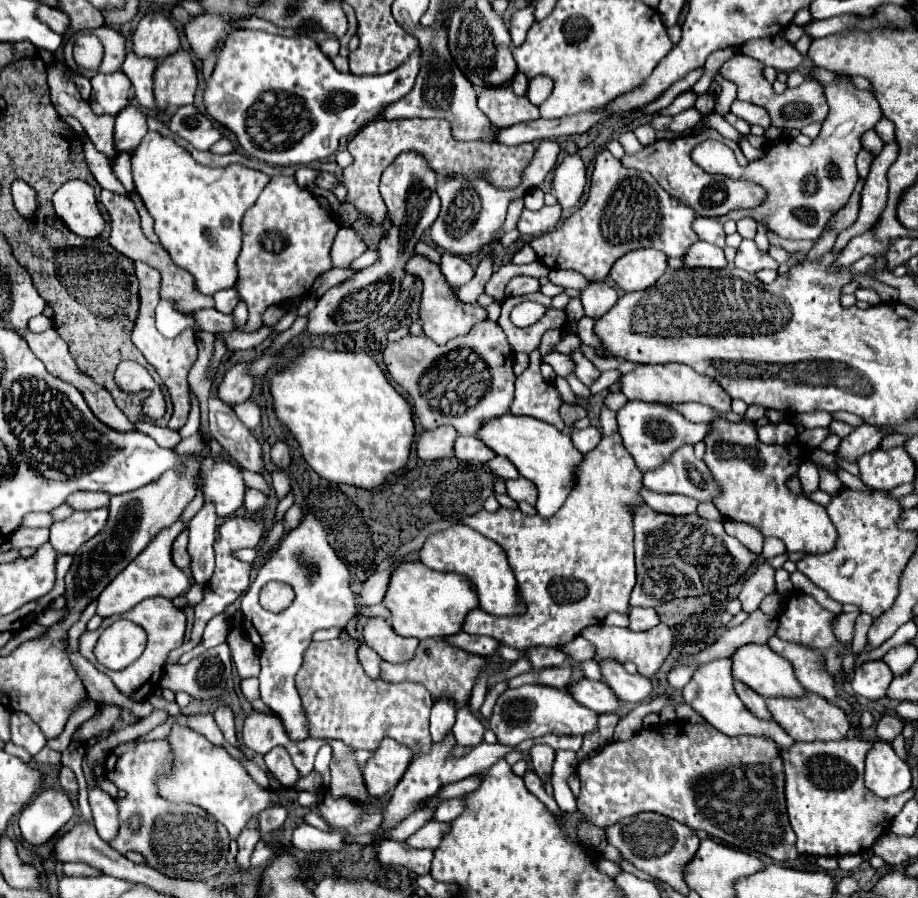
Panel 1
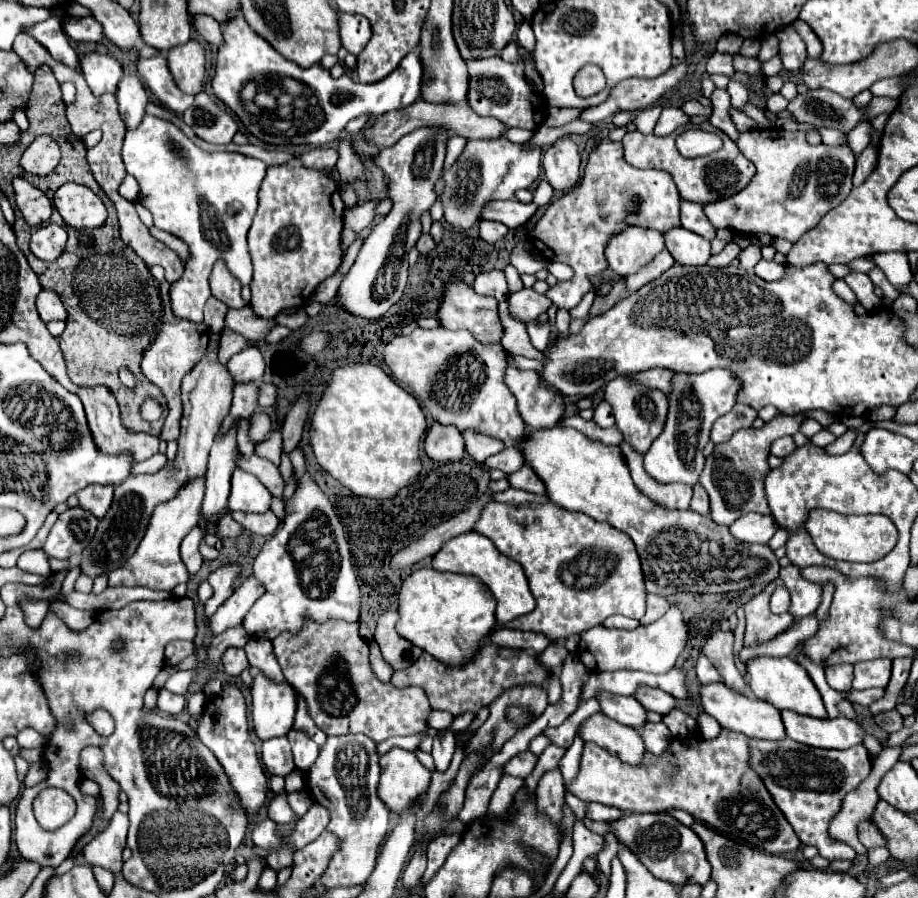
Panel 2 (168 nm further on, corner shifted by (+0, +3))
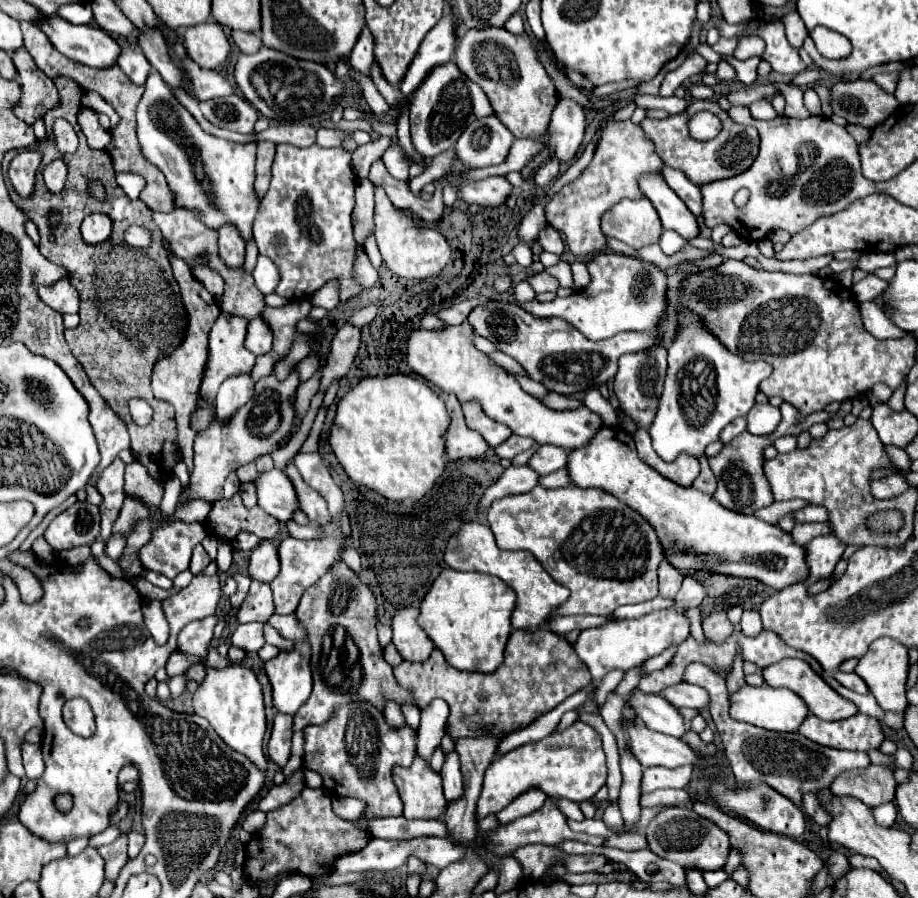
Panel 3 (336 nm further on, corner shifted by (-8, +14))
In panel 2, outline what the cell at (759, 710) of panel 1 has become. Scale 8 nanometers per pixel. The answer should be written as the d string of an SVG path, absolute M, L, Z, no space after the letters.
M715 631L703 645L703 653L713 663L713 667L721 673L727 687L737 691L743 691L747 687L743 675L737 671L733 663L733 633L731 631Z

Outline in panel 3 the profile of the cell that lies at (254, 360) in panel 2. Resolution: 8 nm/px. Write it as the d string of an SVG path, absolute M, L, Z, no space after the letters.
M257 316L249 322L247 336L245 336L245 348L249 352L253 352L255 356L267 354L267 352L271 352L271 338L273 338L273 334L269 332L269 326L261 320L261 316Z

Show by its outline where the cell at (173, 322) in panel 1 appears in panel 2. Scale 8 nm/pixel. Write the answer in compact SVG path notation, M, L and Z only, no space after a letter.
M145 115L137 129L127 131L123 163L137 179L155 227L181 237L191 249L183 277L171 285L171 303L177 317L201 323L203 305L211 297L209 275L217 259L223 259L243 285L253 279L247 231L257 211L257 193L267 165L241 153L205 153L177 125L153 115Z

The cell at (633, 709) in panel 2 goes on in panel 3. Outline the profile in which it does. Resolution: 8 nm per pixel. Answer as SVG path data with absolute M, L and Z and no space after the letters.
M635 688L627 698L627 706L635 712L637 718L645 722L649 730L681 738L687 732L687 726L679 712L659 694L647 694Z

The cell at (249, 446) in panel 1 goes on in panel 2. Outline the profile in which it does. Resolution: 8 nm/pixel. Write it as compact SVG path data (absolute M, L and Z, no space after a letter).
M239 453L239 459L237 459L237 465L249 473L253 473L269 491L273 497L279 497L283 499L283 487L285 487L285 481L279 473L279 469L269 463L267 459L261 459L257 455L253 455L251 459L245 459L241 453Z

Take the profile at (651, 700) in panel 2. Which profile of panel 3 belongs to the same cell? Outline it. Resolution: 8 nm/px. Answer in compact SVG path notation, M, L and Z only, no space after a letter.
M679 682L679 684L673 684L673 686L667 686L661 696L673 704L675 708L707 708L709 704L709 696L703 688L699 686L693 686L693 684L687 684L687 682Z

